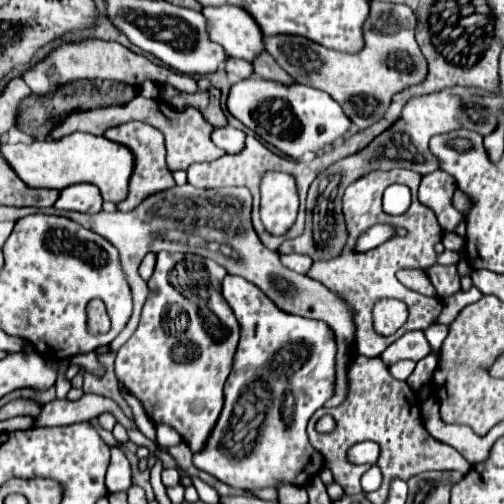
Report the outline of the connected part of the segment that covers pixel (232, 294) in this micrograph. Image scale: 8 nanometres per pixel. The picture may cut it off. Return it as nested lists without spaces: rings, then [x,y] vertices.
[[[236,275],[224,277],[222,297],[240,323],[240,343],[234,353],[232,371],[224,385],[222,415],[206,443],[206,449],[194,455],[194,465],[222,483],[242,491],[276,487],[282,481],[306,485],[324,465],[322,455],[308,441],[306,425],[314,411],[320,409],[334,393],[334,333],[322,321],[298,319],[298,315],[278,311],[278,307],[274,307],[274,303],[270,303],[258,287]]]

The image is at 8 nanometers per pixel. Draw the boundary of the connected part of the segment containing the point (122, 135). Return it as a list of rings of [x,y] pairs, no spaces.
[[[130,121],[130,123],[122,123],[118,127],[112,127],[104,133],[106,139],[114,141],[114,143],[120,143],[124,147],[128,147],[134,155],[134,171],[132,171],[132,177],[130,177],[130,183],[128,183],[128,195],[124,201],[116,203],[116,207],[120,211],[132,211],[136,207],[138,201],[146,199],[146,195],[152,195],[156,191],[164,191],[164,189],[170,189],[170,185],[174,187],[174,177],[170,173],[170,169],[166,167],[166,149],[164,149],[164,135],[146,125],[146,123],[140,123],[140,121]]]

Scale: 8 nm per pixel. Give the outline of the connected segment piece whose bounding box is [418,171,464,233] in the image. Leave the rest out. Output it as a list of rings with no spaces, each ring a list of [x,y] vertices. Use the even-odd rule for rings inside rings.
[[[432,171],[424,175],[418,187],[420,203],[436,213],[438,223],[446,233],[454,231],[456,225],[464,219],[462,213],[452,205],[456,187],[456,179],[446,171]]]

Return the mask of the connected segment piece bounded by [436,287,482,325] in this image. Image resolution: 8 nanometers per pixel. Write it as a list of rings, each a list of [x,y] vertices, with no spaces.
[[[470,287],[468,291],[458,291],[454,297],[444,299],[444,301],[442,301],[442,303],[444,303],[444,309],[442,309],[442,313],[438,315],[436,323],[450,325],[450,323],[456,319],[456,315],[458,315],[466,305],[478,301],[480,297],[482,297],[482,293],[480,293],[476,287]]]

